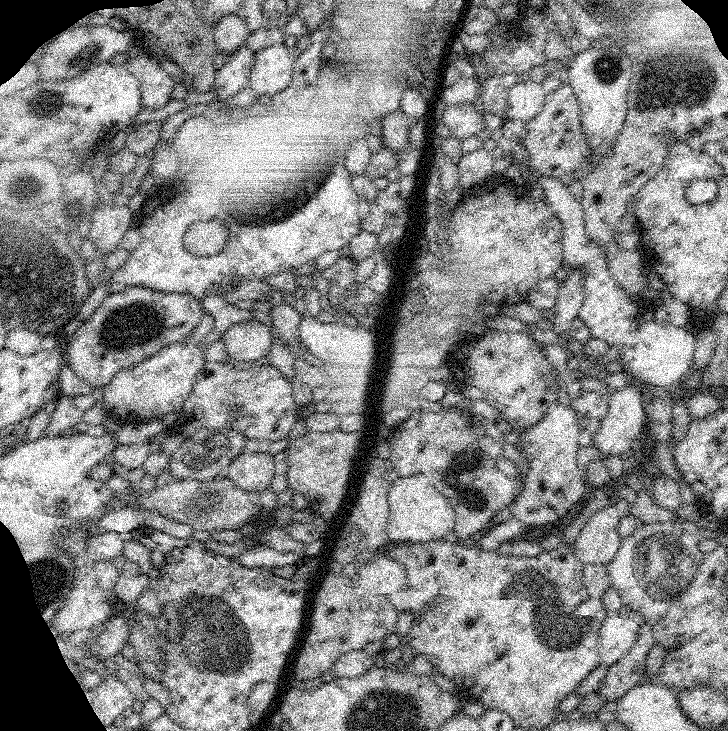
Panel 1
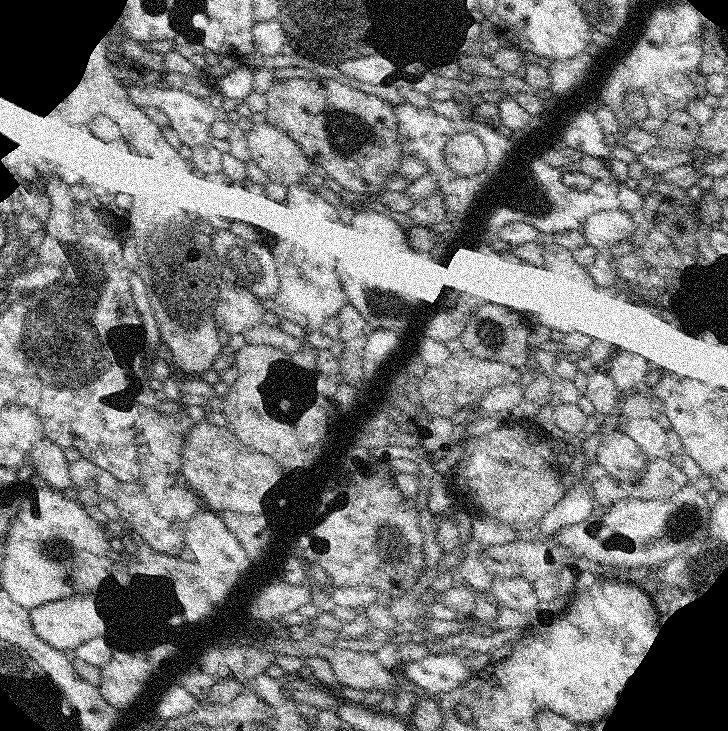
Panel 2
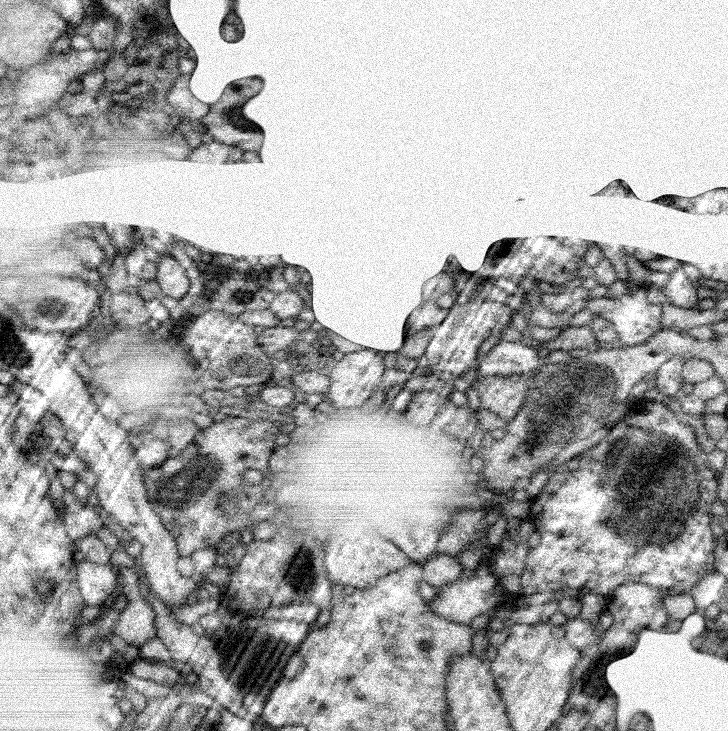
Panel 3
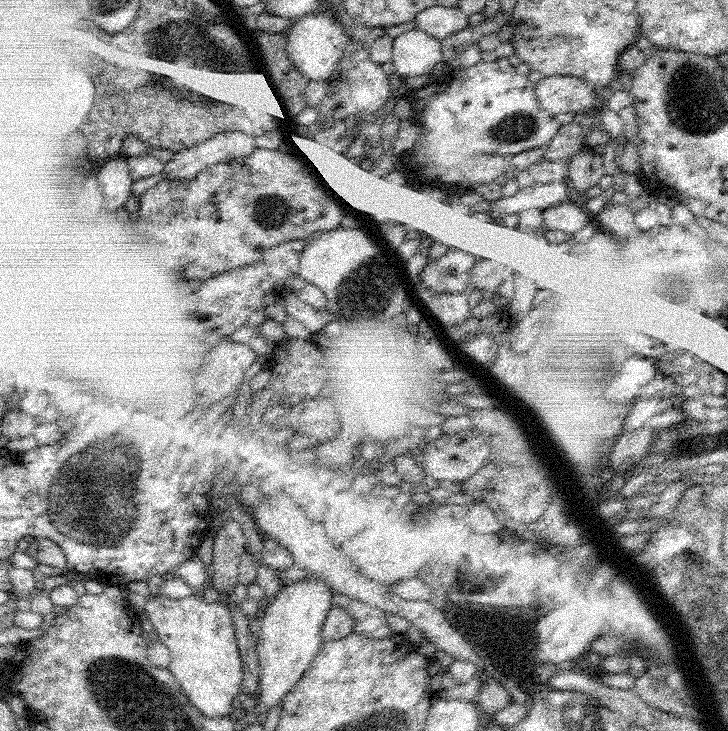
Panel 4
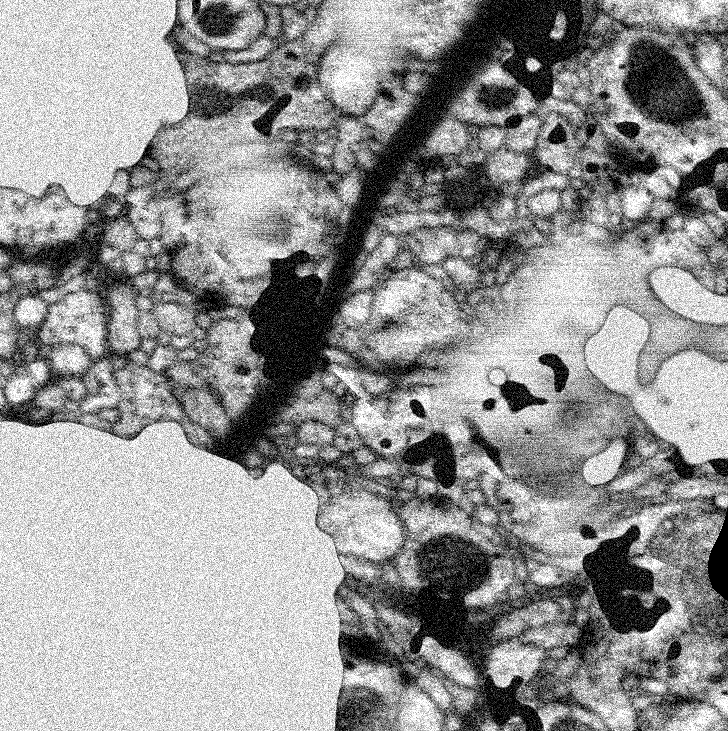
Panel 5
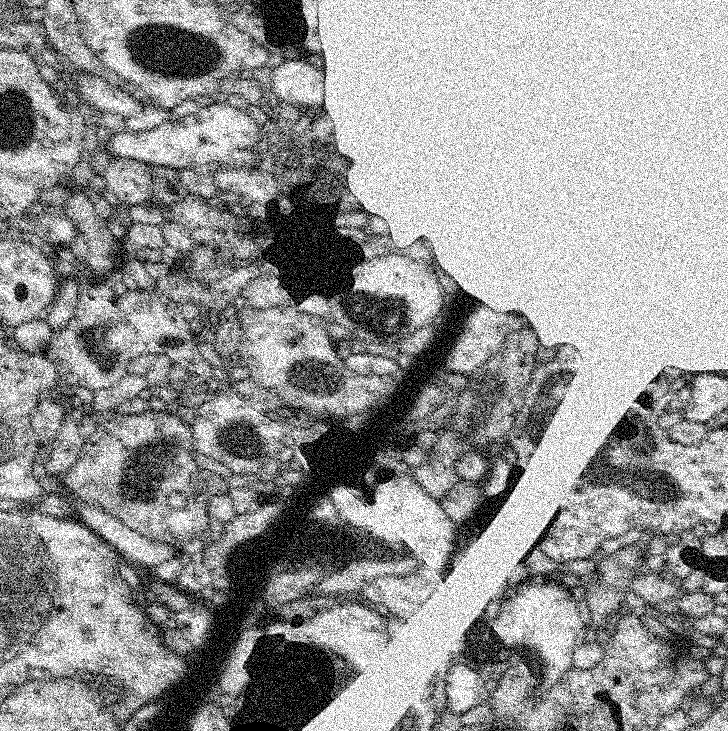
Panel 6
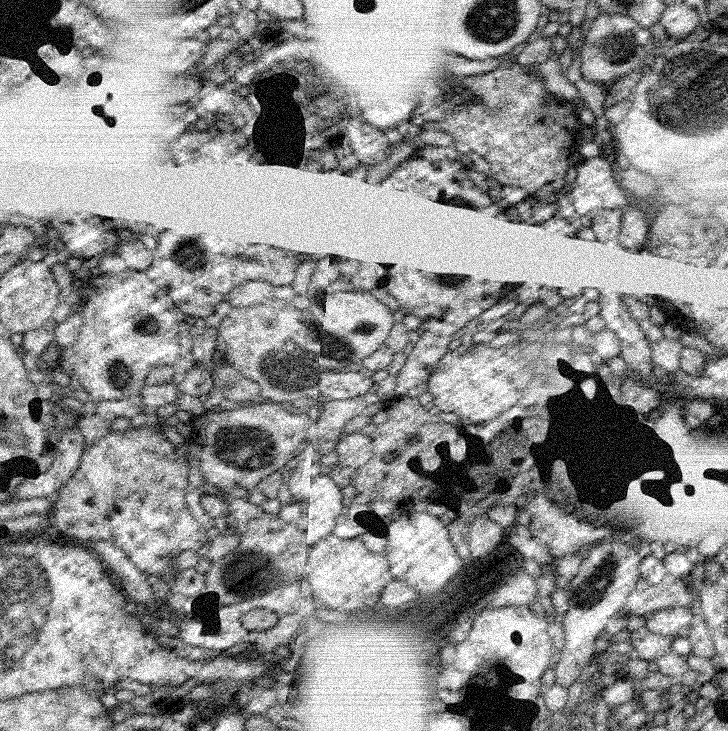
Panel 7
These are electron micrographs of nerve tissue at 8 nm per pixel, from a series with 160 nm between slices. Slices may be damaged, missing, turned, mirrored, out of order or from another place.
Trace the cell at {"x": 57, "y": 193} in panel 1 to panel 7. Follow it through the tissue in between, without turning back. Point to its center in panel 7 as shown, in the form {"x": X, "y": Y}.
{"x": 494, "y": 12}

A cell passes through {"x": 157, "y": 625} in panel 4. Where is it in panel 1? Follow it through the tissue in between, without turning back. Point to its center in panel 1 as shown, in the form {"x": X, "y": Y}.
{"x": 388, "y": 721}

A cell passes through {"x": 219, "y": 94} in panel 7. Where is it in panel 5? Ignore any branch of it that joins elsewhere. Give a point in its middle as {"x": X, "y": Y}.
{"x": 451, "y": 137}

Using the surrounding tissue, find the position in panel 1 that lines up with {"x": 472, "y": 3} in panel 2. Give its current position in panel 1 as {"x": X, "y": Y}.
{"x": 58, "y": 160}

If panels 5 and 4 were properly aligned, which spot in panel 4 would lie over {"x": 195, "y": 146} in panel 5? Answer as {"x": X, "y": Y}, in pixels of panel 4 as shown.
{"x": 202, "y": 138}

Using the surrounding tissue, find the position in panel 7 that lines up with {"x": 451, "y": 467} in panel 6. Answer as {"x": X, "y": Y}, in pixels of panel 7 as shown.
{"x": 471, "y": 518}

